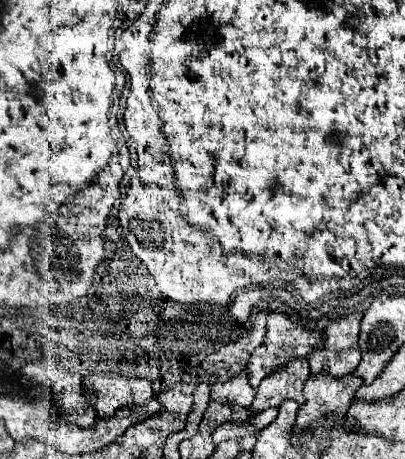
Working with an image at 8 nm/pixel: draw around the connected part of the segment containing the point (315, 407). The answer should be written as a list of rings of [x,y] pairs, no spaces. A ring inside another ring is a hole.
[[[320,373],[310,377],[304,383],[304,399],[306,403],[298,409],[294,433],[302,433],[308,425],[318,423],[324,417],[344,415],[352,403],[354,393],[362,385],[362,379],[356,375],[344,375],[342,379],[334,379],[328,373]]]

